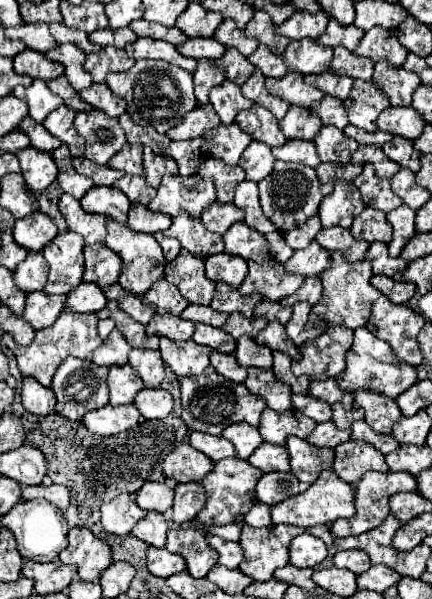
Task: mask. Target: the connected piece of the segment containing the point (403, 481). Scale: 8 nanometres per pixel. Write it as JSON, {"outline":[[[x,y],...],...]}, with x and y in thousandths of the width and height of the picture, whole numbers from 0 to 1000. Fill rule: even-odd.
{"outline":[[[852,786],[838,796],[838,803],[824,810],[824,860],[810,866],[773,870],[764,880],[769,900],[787,900],[787,896],[806,896],[806,893],[833,893],[843,886],[875,880],[903,860],[898,833],[921,820],[963,820],[963,796],[954,790],[935,790],[935,786],[921,786],[921,790],[912,790],[912,786],[898,786],[898,790]]]}

